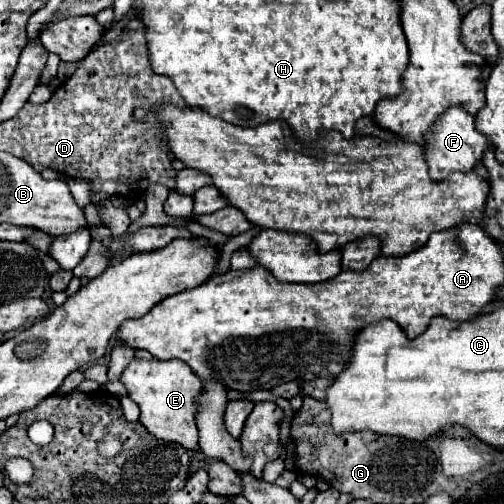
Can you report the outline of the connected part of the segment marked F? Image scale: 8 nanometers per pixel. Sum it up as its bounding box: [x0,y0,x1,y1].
[424,106,490,182]

